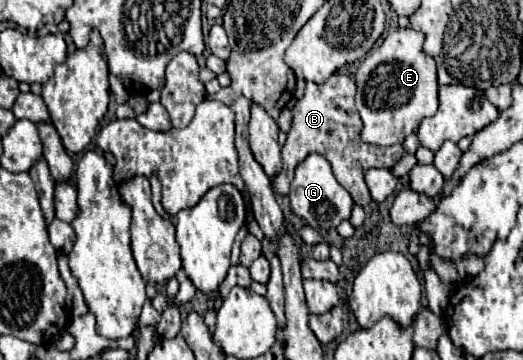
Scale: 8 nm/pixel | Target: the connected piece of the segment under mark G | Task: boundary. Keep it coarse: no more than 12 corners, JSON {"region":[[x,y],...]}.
{"region":[[310,154],[298,164],[292,212],[320,232],[348,220],[350,194],[330,162]]}

